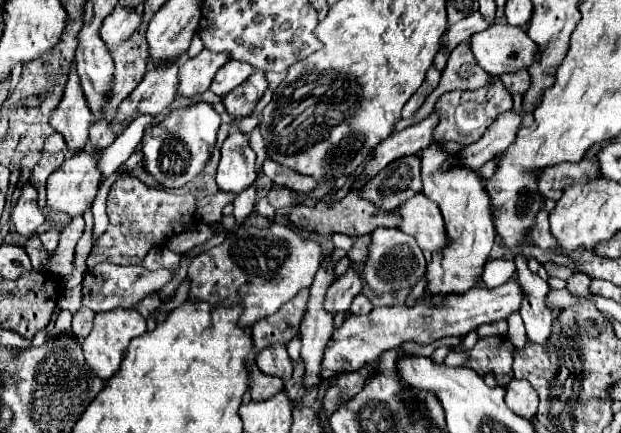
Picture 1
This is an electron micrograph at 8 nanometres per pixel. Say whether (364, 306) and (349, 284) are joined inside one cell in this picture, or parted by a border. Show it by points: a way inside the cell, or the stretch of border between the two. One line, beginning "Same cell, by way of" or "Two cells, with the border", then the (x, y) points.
Two cells, with the border (349, 311), (353, 299), (358, 294), (362, 294), (364, 292)

